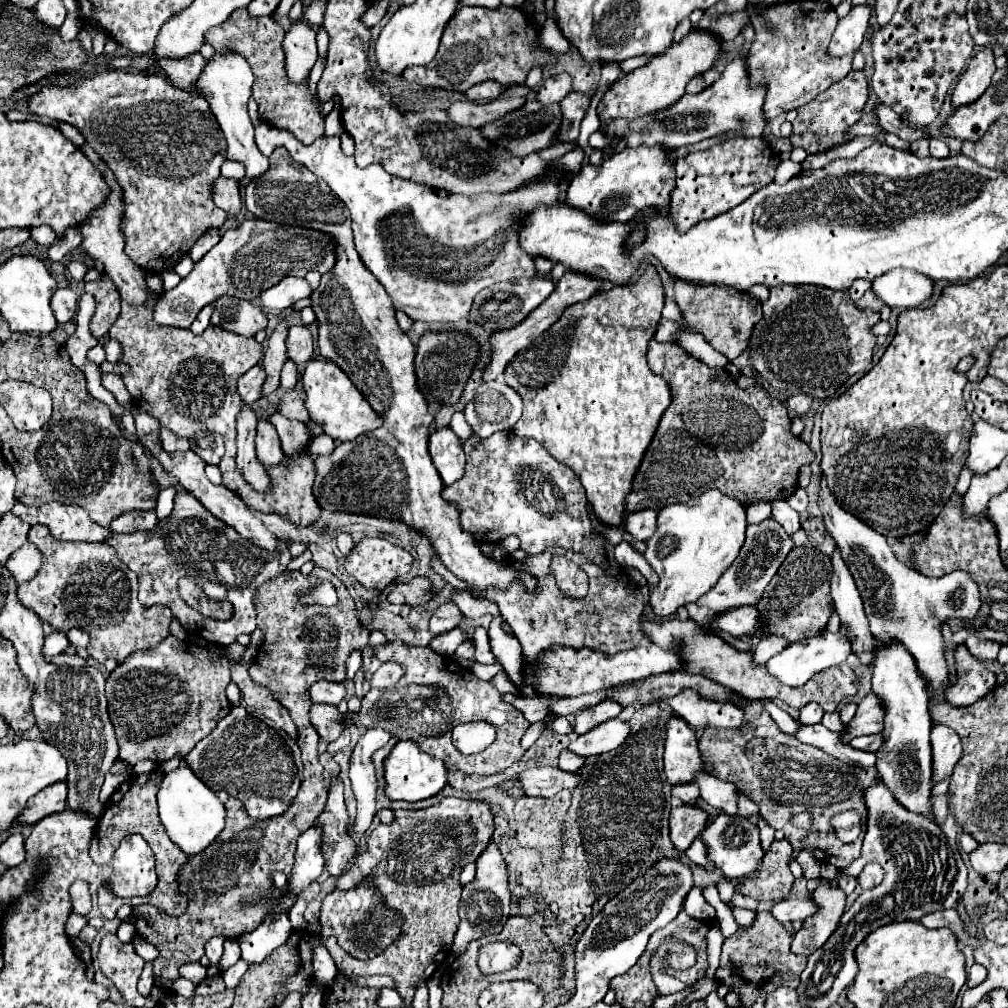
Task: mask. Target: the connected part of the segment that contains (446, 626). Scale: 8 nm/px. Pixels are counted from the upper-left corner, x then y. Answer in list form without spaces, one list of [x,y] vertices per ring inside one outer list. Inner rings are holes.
[[[448,601],[448,603],[440,605],[434,611],[434,615],[430,617],[430,631],[432,631],[432,635],[440,635],[440,633],[446,633],[446,631],[458,627],[460,621],[462,621],[460,609]]]

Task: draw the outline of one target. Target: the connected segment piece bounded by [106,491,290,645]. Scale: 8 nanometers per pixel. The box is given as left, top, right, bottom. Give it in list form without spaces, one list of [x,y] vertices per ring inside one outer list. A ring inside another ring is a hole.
[[[186,491],[176,495],[170,517],[160,519],[158,527],[146,533],[114,533],[106,539],[106,545],[114,547],[118,559],[134,573],[138,573],[138,599],[144,607],[152,607],[154,603],[168,605],[184,629],[196,631],[200,637],[214,645],[230,645],[240,633],[254,631],[256,589],[264,581],[284,573],[286,565],[290,563],[290,555],[286,551],[272,555],[260,547],[254,547],[250,541],[232,541],[230,527],[206,511],[204,505]],[[180,577],[194,577],[194,581],[198,581],[204,593],[214,601],[230,601],[234,605],[234,617],[228,621],[212,621],[196,613],[192,607],[186,607],[186,603],[176,593],[176,583]]]

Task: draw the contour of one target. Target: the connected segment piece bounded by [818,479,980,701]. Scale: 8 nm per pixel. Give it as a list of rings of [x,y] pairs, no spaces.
[[[824,479],[818,505],[824,515],[824,525],[830,537],[834,537],[834,541],[838,543],[842,559],[848,565],[862,595],[872,635],[878,637],[878,641],[898,639],[916,659],[918,671],[926,679],[928,689],[934,691],[934,697],[938,697],[938,701],[944,701],[942,689],[948,685],[948,669],[944,663],[940,623],[950,617],[974,619],[980,609],[978,585],[966,571],[952,571],[942,577],[924,577],[916,569],[900,563],[894,557],[888,539],[846,513],[828,491]]]

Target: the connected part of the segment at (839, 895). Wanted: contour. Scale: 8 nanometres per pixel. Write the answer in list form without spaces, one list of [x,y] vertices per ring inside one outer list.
[[[818,887],[812,893],[812,899],[818,901],[818,913],[814,913],[814,917],[808,917],[804,921],[802,929],[794,935],[792,941],[792,953],[806,957],[816,949],[820,949],[826,943],[826,939],[834,933],[844,913],[846,895],[840,889]]]

